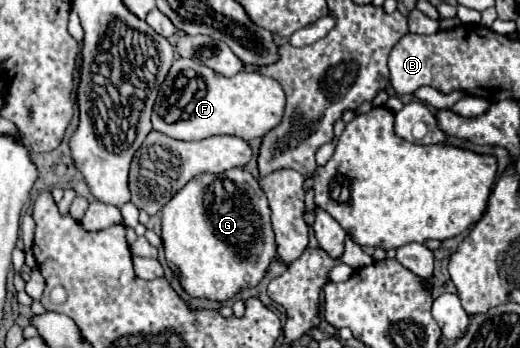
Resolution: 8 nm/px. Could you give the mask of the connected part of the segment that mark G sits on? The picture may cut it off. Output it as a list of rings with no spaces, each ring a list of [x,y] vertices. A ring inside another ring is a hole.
[[[232,168],[222,174],[222,184],[216,182],[218,176],[202,174],[162,208],[162,244],[166,264],[188,296],[226,302],[266,276],[276,256],[276,238],[268,200],[250,172]]]

